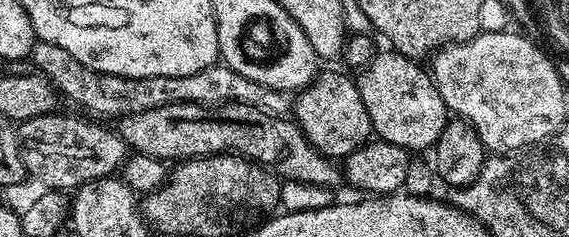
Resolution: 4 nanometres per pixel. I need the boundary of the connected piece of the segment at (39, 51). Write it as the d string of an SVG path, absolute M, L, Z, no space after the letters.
M43 42L37 43L36 47L33 48L30 60L35 67L45 72L52 79L52 84L58 89L61 97L69 96L74 103L81 104L86 111L97 112L100 116L119 118L130 114L142 114L142 110L154 110L158 106L166 106L167 104L207 104L209 106L214 104L249 104L273 114L280 114L285 111L283 109L284 100L286 100L285 93L276 92L273 88L267 88L258 82L250 82L250 78L242 78L242 74L230 70L227 66L213 66L206 70L198 70L198 74L190 74L189 76L130 78L129 76L115 76L114 74L90 70L86 66L82 66L82 62L78 62L78 58L74 58L74 54L66 54L66 50L62 50L62 46Z

